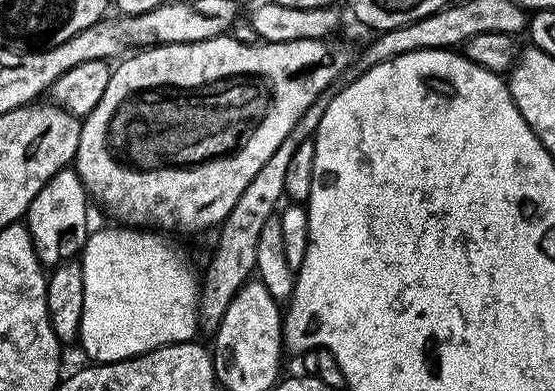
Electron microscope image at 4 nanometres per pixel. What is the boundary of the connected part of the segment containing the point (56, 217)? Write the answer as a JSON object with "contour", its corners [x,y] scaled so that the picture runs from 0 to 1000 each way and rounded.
{"contour":[[[133,432],[101,442],[101,453],[88,458],[79,483],[65,494],[58,524],[47,537],[43,568],[54,591],[54,614],[61,621],[68,662],[85,685],[95,688],[114,668],[146,655],[164,578],[155,519],[159,522],[155,478]]]}

